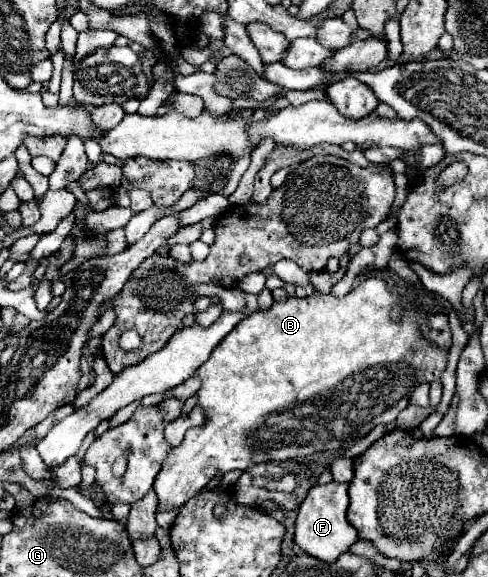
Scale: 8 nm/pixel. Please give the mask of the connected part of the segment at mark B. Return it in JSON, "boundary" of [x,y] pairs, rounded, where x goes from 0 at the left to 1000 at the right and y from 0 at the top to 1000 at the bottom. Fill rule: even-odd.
{"boundary":[[[756,480],[752,487],[736,490],[727,501],[719,501],[707,515],[682,515],[682,511],[654,511],[654,515],[592,515],[580,525],[559,525],[559,532],[551,539],[523,539],[510,542],[432,612],[428,626],[416,629],[404,640],[404,650],[412,653],[412,671],[404,678],[404,702],[412,705],[412,712],[420,716],[420,733],[412,740],[395,740],[387,744],[387,750],[379,754],[375,768],[367,775],[346,778],[342,795],[334,799],[334,809],[314,837],[314,847],[322,851],[326,861],[326,882],[346,882],[346,879],[371,879],[379,875],[387,865],[395,865],[420,841],[428,841],[449,820],[465,820],[477,813],[494,813],[502,816],[510,806],[527,806],[527,802],[551,802],[551,799],[584,799],[584,795],[609,795],[609,792],[629,792],[641,785],[658,785],[658,782],[691,782],[695,775],[707,771],[707,764],[723,764],[723,761],[740,761],[748,757],[764,740],[773,737],[789,737],[814,726],[818,712],[826,712],[834,705],[834,695],[850,674],[850,664],[883,664],[895,660],[904,653],[904,646],[912,643],[912,629],[916,629],[916,605],[904,605],[895,598],[887,598],[883,591],[871,591],[871,584],[863,581],[859,560],[850,556],[859,542],[871,542],[859,525],[834,511],[826,515],[809,515],[809,501],[801,501],[785,484],[777,480]],[[809,518],[818,518],[830,532],[826,539],[826,556],[822,560],[805,560],[797,553],[797,539],[809,529]]]}

